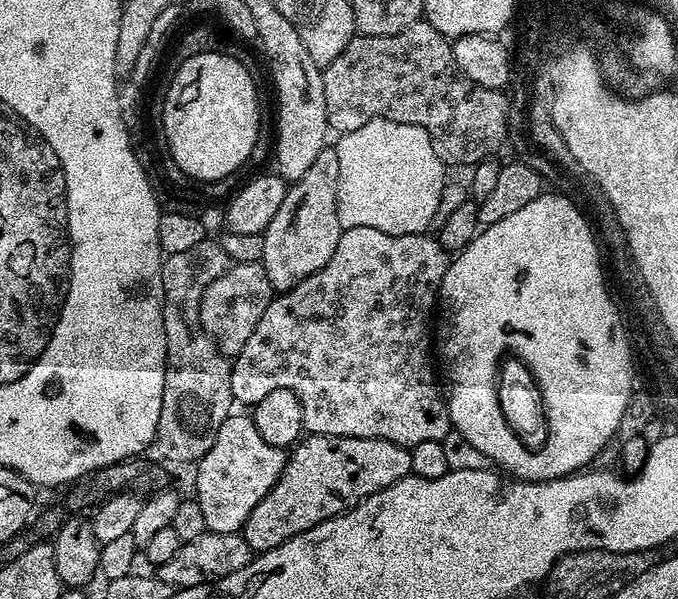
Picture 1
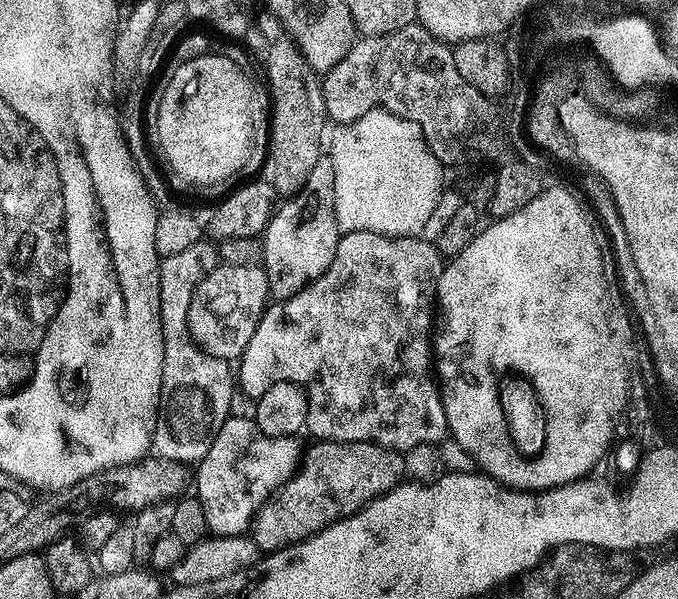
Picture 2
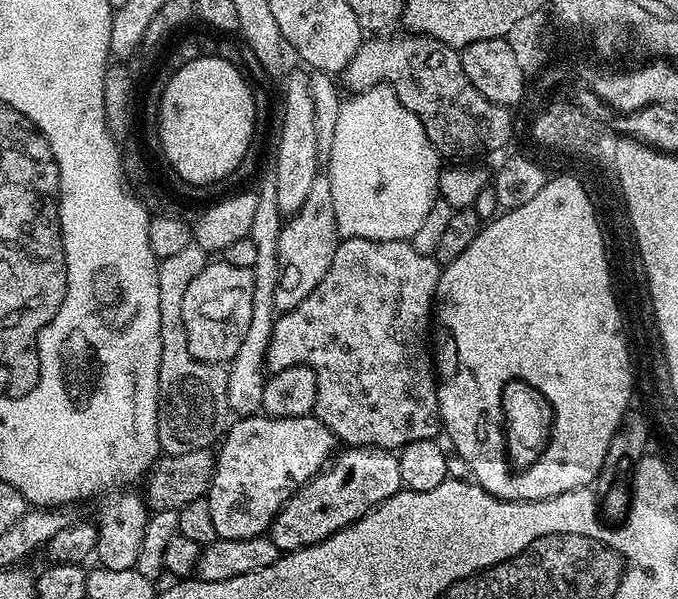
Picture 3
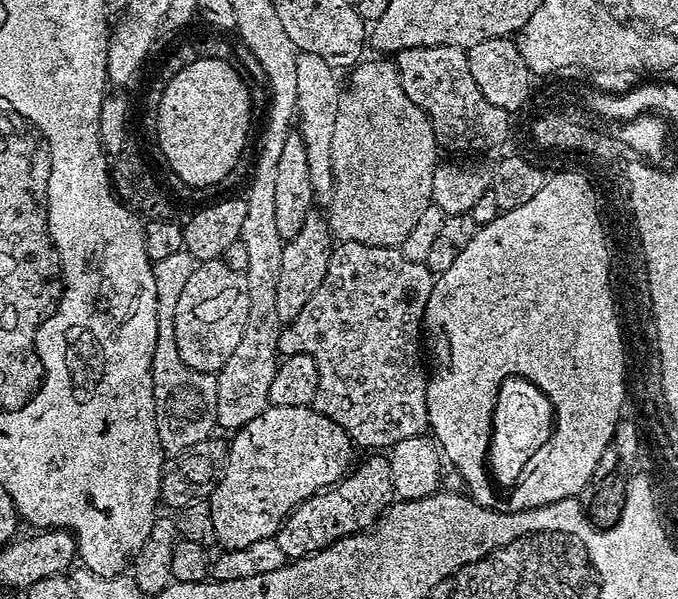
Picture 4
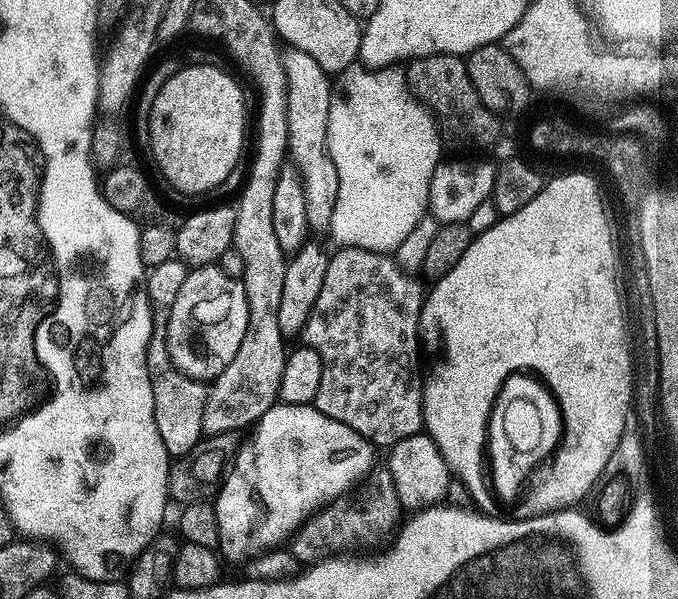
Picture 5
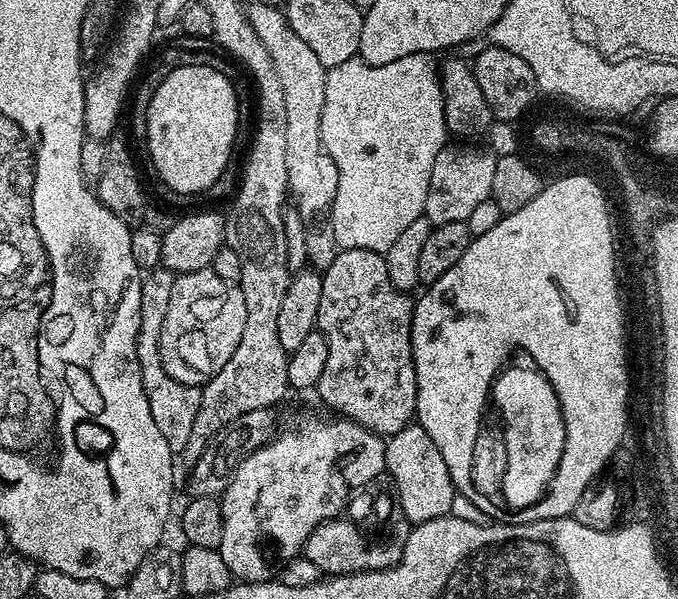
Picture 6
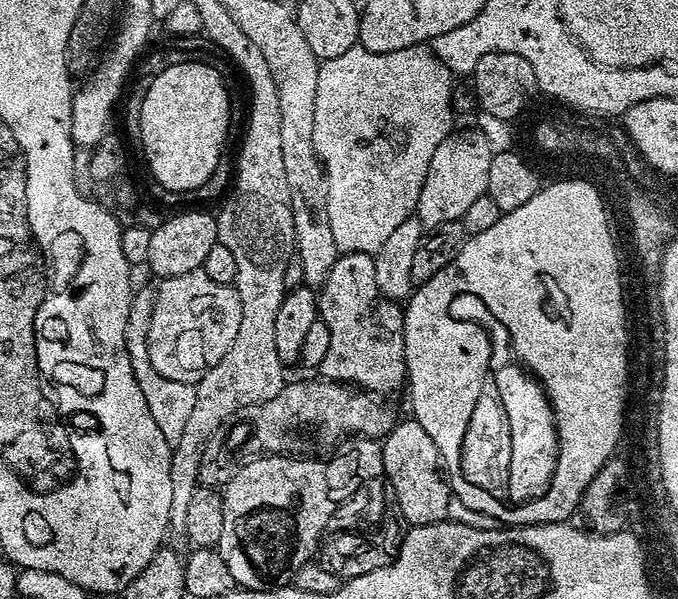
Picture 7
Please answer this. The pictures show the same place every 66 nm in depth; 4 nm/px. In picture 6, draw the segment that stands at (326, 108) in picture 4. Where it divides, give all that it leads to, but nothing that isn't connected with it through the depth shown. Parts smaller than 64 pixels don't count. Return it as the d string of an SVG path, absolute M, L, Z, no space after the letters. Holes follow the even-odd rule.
M248 4L246 11L250 26L262 38L262 46L270 53L274 62L274 70L278 70L278 78L282 81L282 94L286 94L286 178L288 179L288 191L290 200L302 214L302 226L306 226L306 254L308 264L313 269L323 270L334 262L338 251L334 238L334 226L332 225L332 211L334 210L334 198L338 194L338 166L334 166L334 158L330 158L324 150L322 142L322 108L326 102L326 69L318 57L294 30L290 30L290 22L284 17L283 11L272 4Z

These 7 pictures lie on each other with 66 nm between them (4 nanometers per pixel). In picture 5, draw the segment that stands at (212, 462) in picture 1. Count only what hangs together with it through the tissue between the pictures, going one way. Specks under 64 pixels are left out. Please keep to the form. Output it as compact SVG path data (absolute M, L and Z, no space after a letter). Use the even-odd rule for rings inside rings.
M277 402L273 408L266 410L266 414L262 414L262 418L257 420L254 425L256 433L252 436L252 441L241 443L240 451L236 453L218 491L214 496L216 513L218 514L218 534L220 535L219 555L225 561L242 560L249 562L255 560L257 556L279 549L281 546L287 545L292 537L296 535L296 531L304 525L309 518L319 512L321 508L328 507L329 504L339 501L340 496L347 488L352 488L368 471L372 468L372 463L378 455L377 449L366 438L362 438L362 434L358 434L354 430L350 430L350 426L346 426L342 422L338 422L334 418L330 418L326 414L322 414L322 410L316 408L315 403L310 404L285 404Z

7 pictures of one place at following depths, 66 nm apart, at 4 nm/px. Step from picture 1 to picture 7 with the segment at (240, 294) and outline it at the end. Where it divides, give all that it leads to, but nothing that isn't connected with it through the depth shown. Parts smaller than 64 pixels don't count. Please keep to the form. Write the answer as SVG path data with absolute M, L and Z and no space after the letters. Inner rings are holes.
M202 270L161 279L156 291L154 314L150 318L150 362L154 370L162 374L162 378L174 378L174 382L197 385L206 373L222 362L222 358L226 358L226 350L234 346L234 338L238 338L238 326L241 323L242 302L233 285L213 282Z

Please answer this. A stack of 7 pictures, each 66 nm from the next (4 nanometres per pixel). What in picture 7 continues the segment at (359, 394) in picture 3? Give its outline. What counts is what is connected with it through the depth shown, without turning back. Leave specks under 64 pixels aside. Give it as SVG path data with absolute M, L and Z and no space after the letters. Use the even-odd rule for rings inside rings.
M345 252L334 262L330 278L318 289L318 316L330 330L330 350L318 372L325 380L355 386L366 392L389 394L405 387L408 379L406 368L406 342L404 341L404 308L397 301L386 298L378 290L378 277L374 272L374 259L367 252Z

